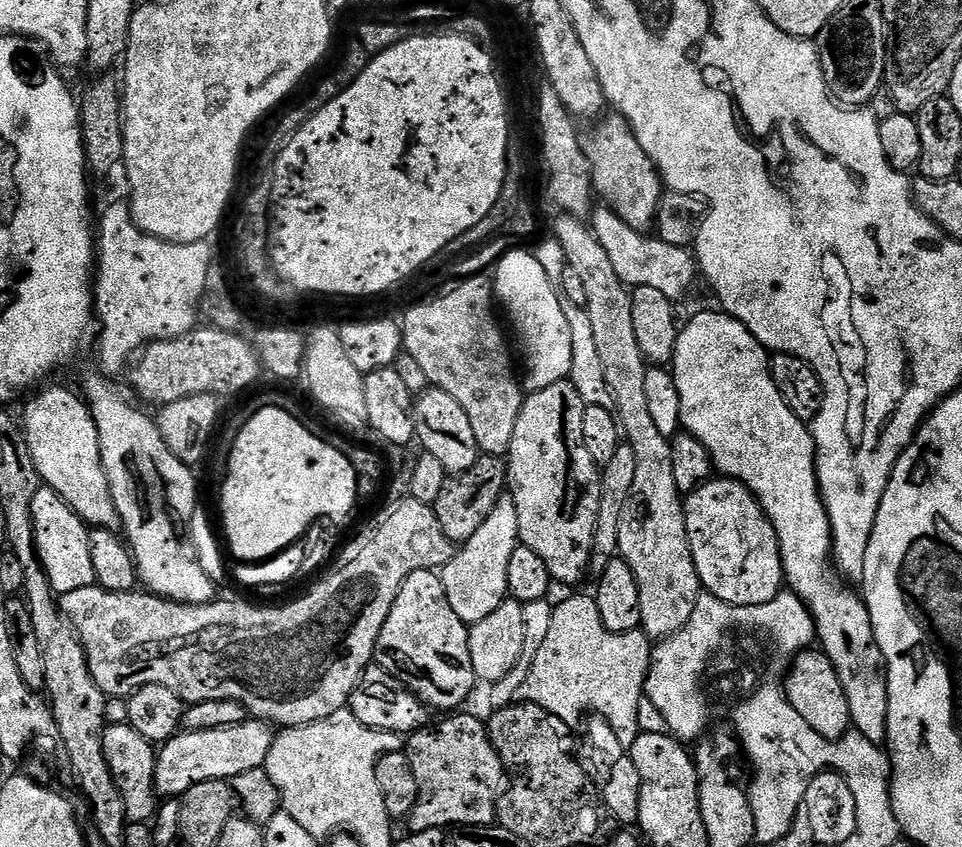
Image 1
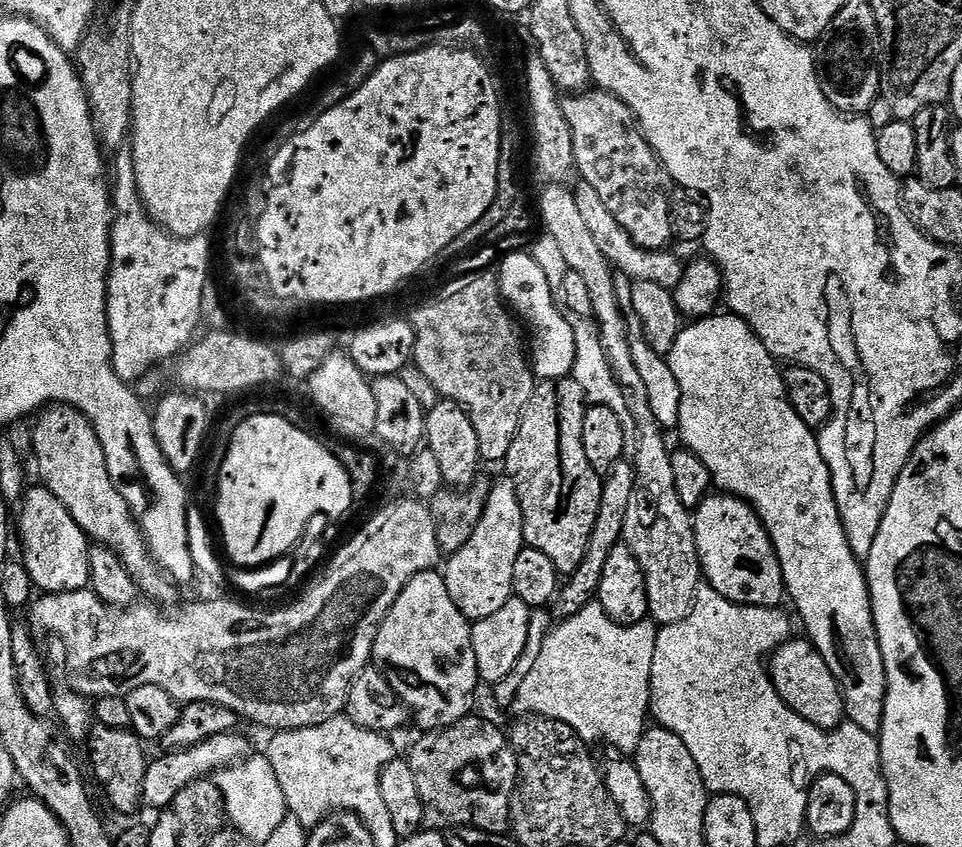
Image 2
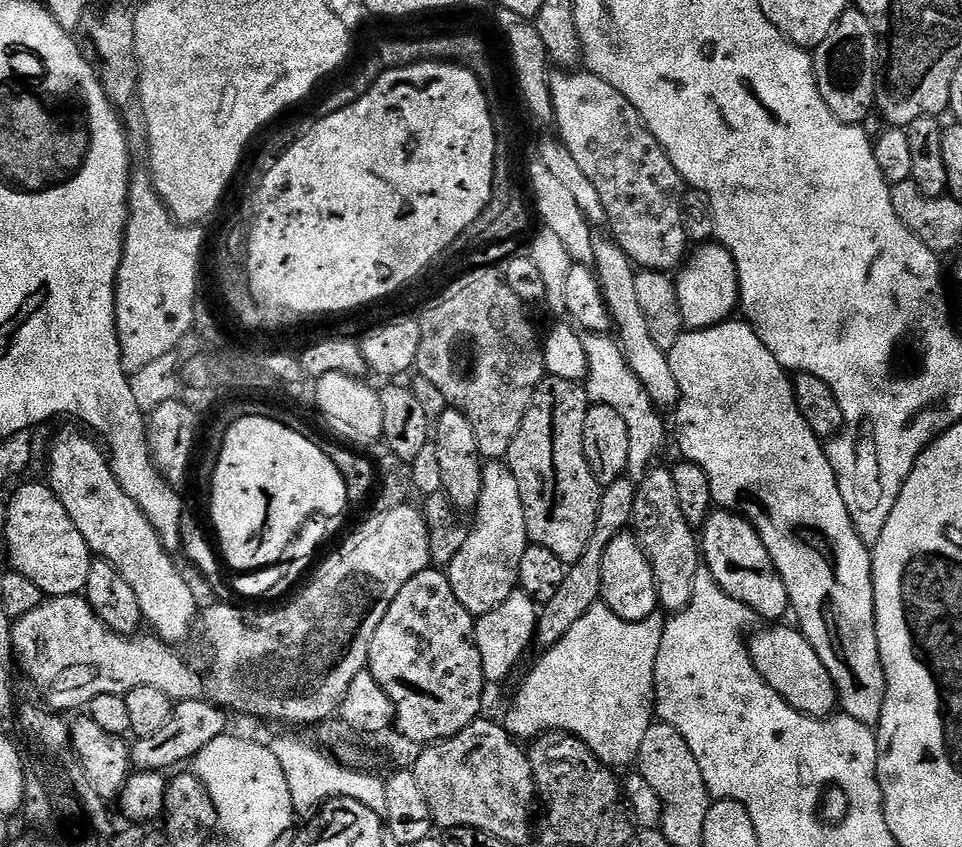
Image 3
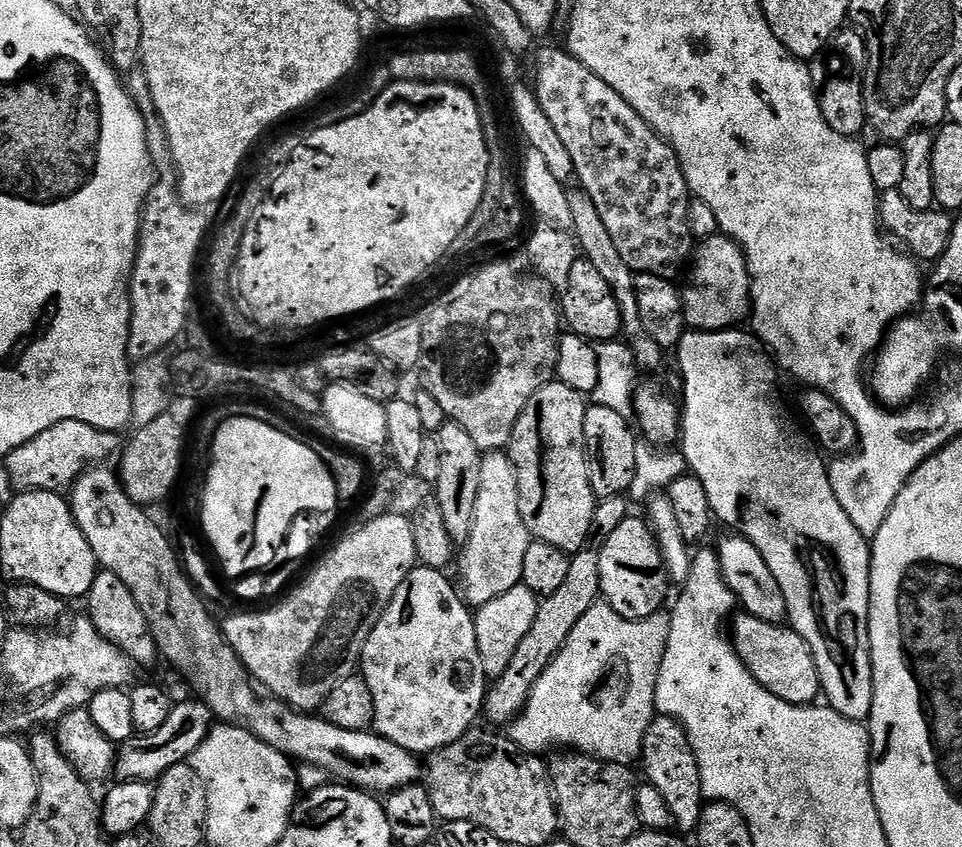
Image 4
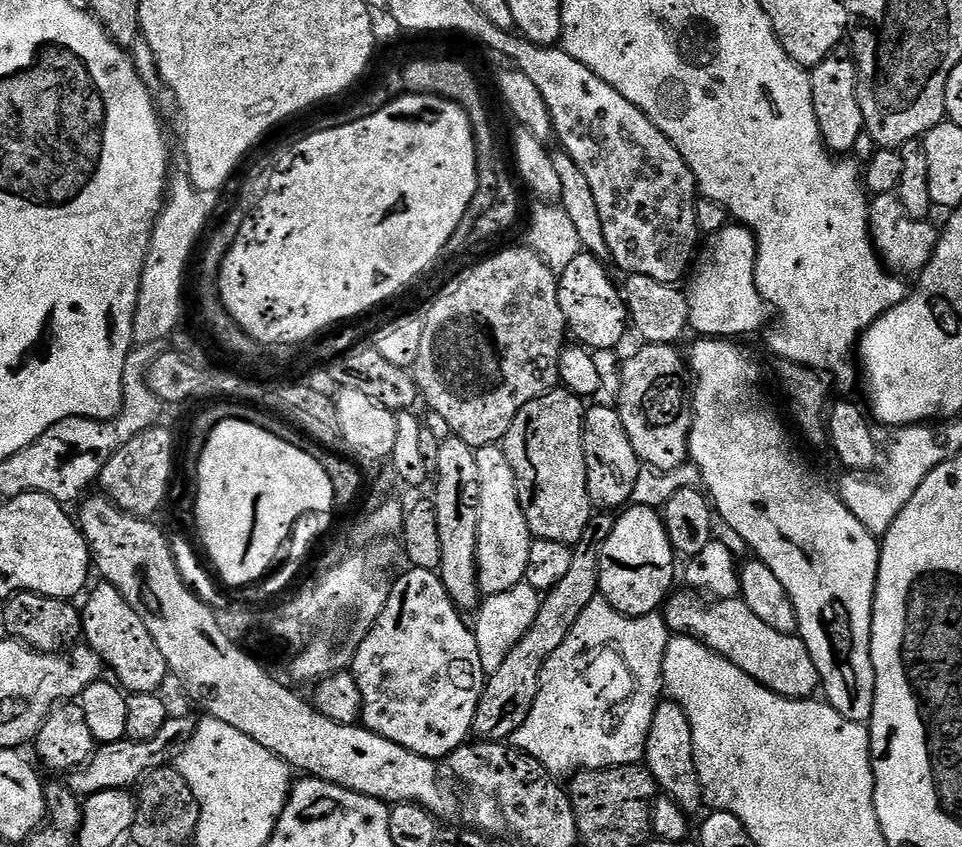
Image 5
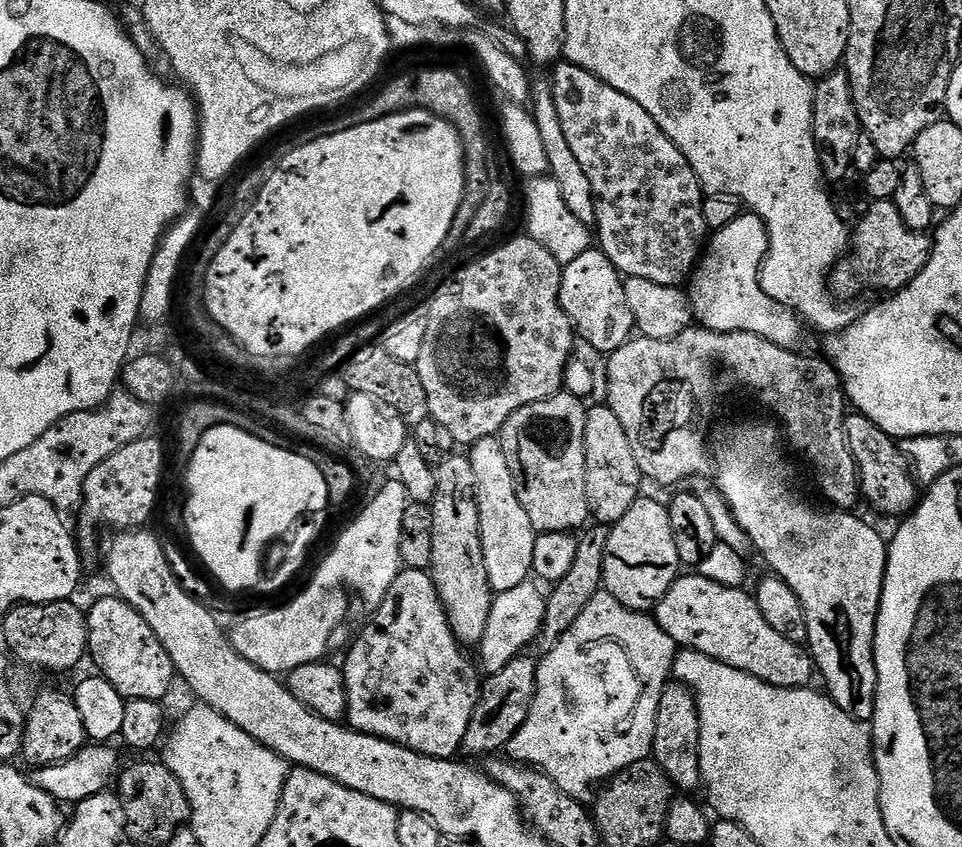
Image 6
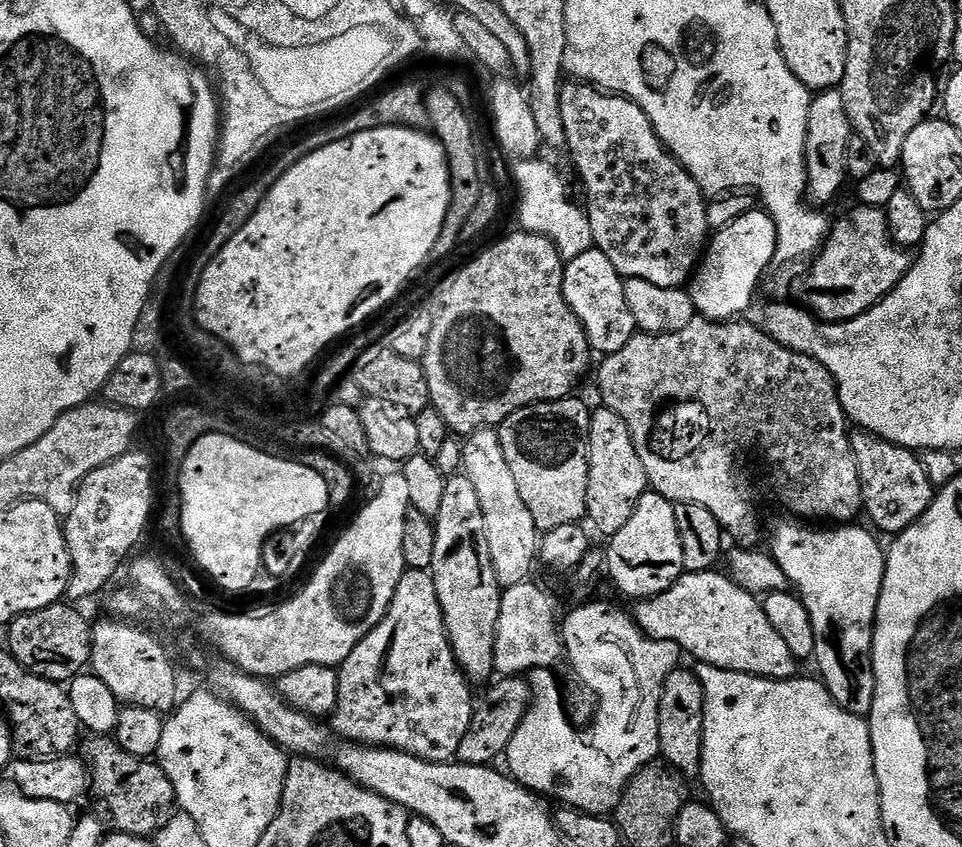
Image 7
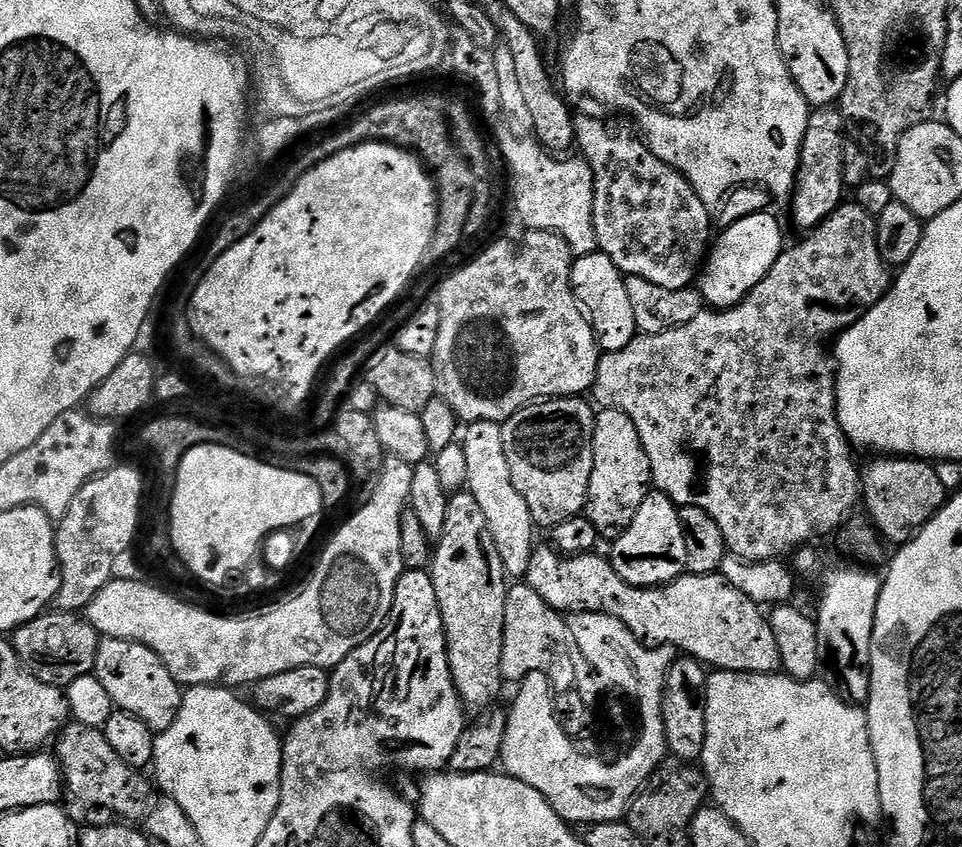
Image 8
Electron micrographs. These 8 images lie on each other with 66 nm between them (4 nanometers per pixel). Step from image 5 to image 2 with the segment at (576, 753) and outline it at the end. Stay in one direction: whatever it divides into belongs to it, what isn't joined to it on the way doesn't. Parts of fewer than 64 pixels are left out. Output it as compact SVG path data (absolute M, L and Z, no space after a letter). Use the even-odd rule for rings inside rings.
M598 602L578 610L569 620L559 621L542 642L542 654L534 661L530 675L522 682L511 706L517 717L544 716L548 720L566 722L573 732L589 746L601 740L613 744L620 754L635 754L638 742L650 720L652 691L650 690L650 666L654 666L654 642L658 628L651 619L637 624L619 624L611 620Z

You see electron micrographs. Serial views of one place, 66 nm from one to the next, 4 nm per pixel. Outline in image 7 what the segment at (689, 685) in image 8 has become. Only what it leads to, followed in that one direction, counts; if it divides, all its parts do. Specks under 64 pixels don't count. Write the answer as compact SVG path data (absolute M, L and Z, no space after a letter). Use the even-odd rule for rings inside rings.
M676 667L664 683L664 693L658 706L658 738L663 763L669 764L686 778L696 778L700 774L704 745L704 691L695 671L684 667Z

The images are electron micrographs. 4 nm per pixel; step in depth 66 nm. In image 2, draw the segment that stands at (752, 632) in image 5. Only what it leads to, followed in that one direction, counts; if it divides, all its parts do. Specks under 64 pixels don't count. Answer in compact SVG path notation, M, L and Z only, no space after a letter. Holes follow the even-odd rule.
M807 638L789 639L787 644L780 645L770 656L770 675L774 690L786 702L790 710L797 712L806 722L818 726L824 732L836 732L839 724L845 723L844 696L840 693L840 684L834 678L826 658Z

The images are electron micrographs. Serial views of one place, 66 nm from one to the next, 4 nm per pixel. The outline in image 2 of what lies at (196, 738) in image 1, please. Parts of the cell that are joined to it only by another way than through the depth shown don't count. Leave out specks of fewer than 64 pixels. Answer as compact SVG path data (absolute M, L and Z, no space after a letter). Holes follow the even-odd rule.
M239 731L230 734L222 734L218 738L210 738L206 742L202 742L198 746L190 746L182 748L179 752L168 752L163 754L149 763L146 770L146 778L144 779L144 787L142 789L142 800L145 805L148 804L155 810L171 809L174 798L182 790L186 790L186 786L190 786L190 782L202 780L211 777L220 771L221 768L228 768L232 764L238 764L241 760L247 760L250 755L248 749L248 740L244 736L240 736Z

